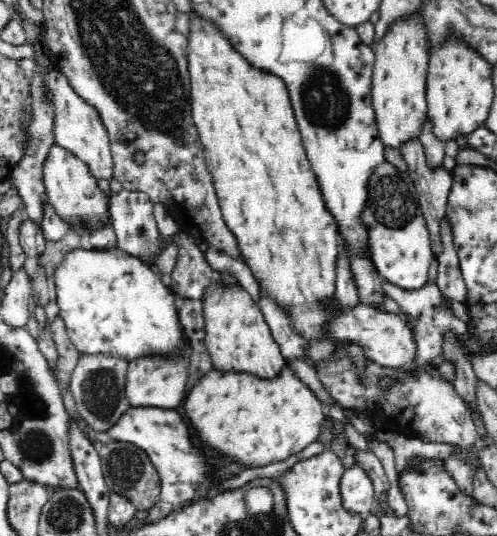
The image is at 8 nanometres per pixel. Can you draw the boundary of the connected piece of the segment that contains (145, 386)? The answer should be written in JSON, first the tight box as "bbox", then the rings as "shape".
{"bbox":[125,340,193,408],"shape":[[[185,340],[184,356],[181,359],[161,359],[160,356],[147,356],[128,362],[125,377],[125,398],[131,408],[177,408],[185,400],[189,357],[193,351],[190,341]]]}

